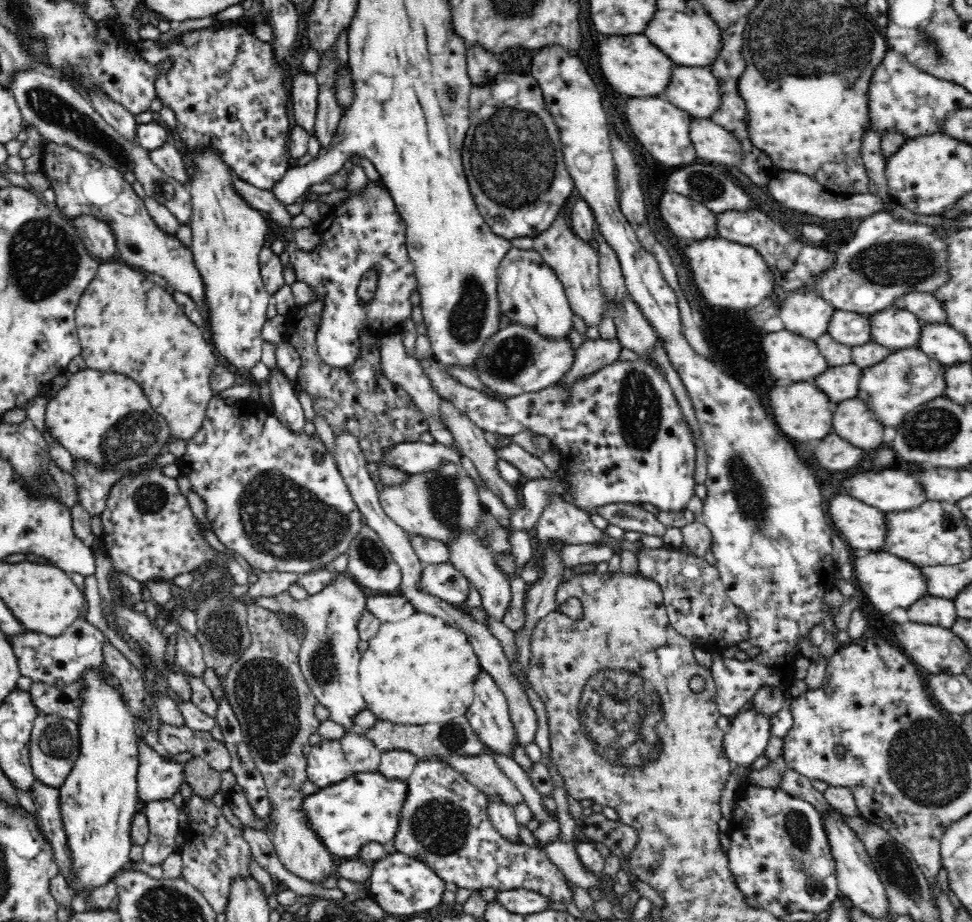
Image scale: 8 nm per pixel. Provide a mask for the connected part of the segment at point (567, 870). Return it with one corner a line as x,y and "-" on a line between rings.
557,839
543,849
547,852
551,861
562,870
562,873
564,873
570,883
574,883
574,885
578,885
578,887
586,890
588,888
593,889
593,891
599,890
601,879
597,878
594,874
588,873
583,868
574,845

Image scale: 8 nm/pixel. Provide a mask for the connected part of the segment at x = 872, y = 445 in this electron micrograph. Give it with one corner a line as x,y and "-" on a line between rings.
856,397
835,404
832,420
832,432
842,436
856,448
868,451
884,445
884,426
868,405

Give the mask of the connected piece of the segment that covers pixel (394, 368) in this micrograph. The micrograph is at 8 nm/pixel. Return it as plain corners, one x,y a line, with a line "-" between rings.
400,334
392,335
388,337
382,337
381,346
379,351
381,354
381,365
385,377
388,380
399,384
404,391
410,394
410,397
414,400
414,405
418,407
421,413
426,417
427,420
427,430
434,437
434,440
440,444
451,444
451,446
457,446
452,433
444,426
442,420
439,417
439,405
441,404
441,397
436,393
436,389
430,380
430,377
425,373
424,367
421,362
414,357
408,357
406,351
404,351
404,345
402,344
402,337

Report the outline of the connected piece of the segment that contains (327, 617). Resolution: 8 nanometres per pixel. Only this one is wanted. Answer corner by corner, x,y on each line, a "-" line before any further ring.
342,574
334,579
323,591
315,595
308,595
303,600
295,600
288,591
281,592
275,597
260,597
256,603
272,612
293,612
305,620
305,634
298,652
299,665
310,691
314,693
316,700
330,710
330,720
345,729
345,736
353,733
354,720
360,712
366,709
364,697
358,684
359,662
362,654
356,644
360,642
357,624
360,612
366,610
366,596
368,591
352,580
347,574

